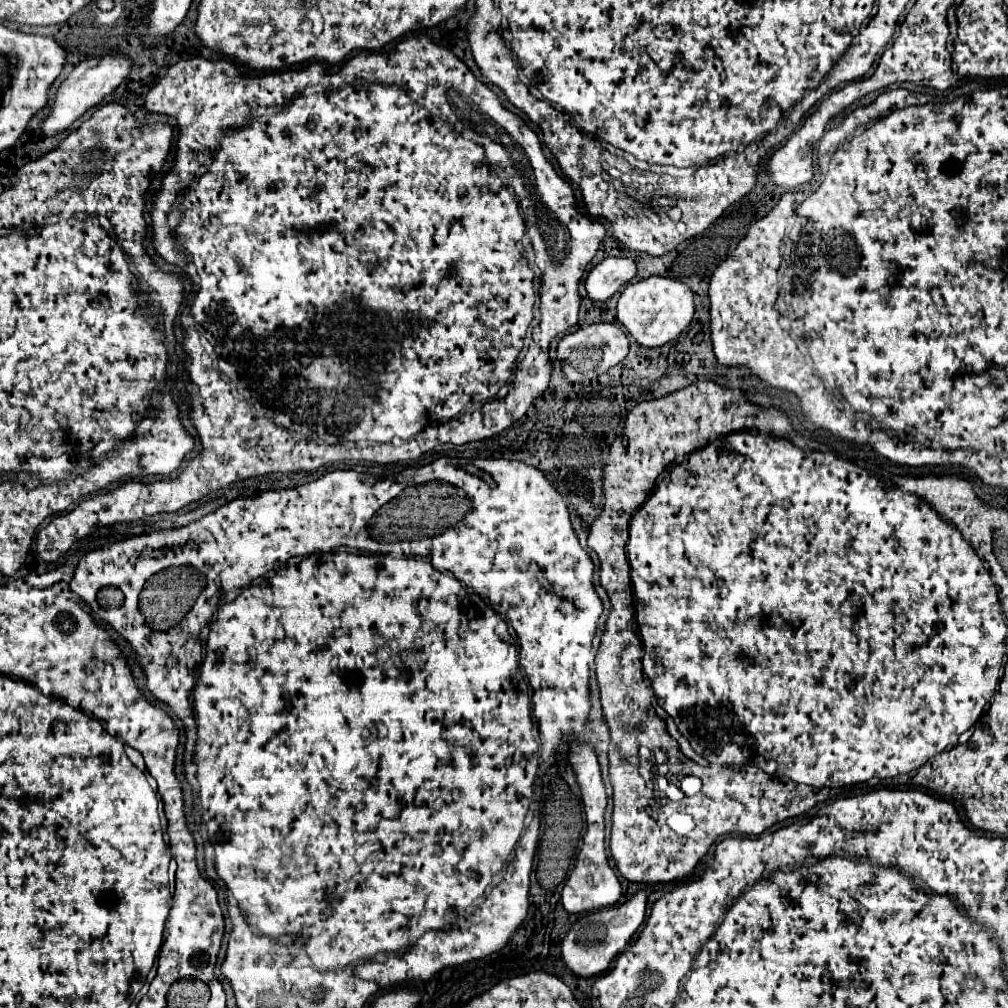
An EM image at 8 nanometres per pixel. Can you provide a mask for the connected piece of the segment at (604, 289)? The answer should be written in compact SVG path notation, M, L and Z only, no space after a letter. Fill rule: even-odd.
M607 257L585 279L587 297L595 303L603 303L611 299L617 291L631 283L635 277L637 267L635 261L629 257Z

